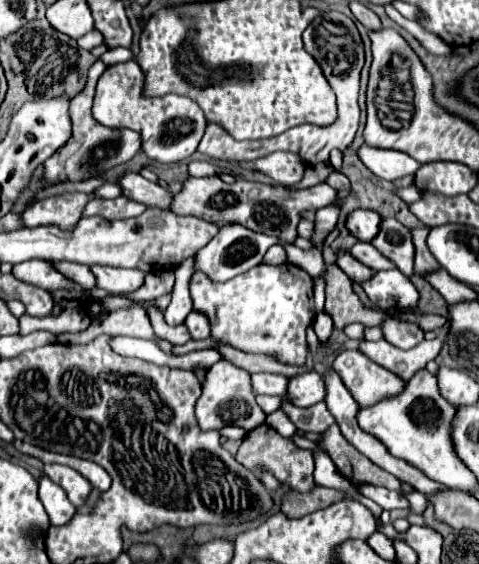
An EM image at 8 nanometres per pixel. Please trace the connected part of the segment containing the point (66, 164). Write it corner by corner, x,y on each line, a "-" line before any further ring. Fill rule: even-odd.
96,60
90,66
88,72
88,82
86,88
70,102
70,120
72,120
72,136
70,140
58,150
54,152
54,156
50,156
44,162
44,178
48,182
78,182
78,180
88,180
92,176
102,174
104,170
128,162
138,150
140,150
140,136
134,130
126,130
126,128
108,128
98,124
92,118
92,100
94,100
94,90
96,90
96,82
102,76
102,72
106,70
102,60

